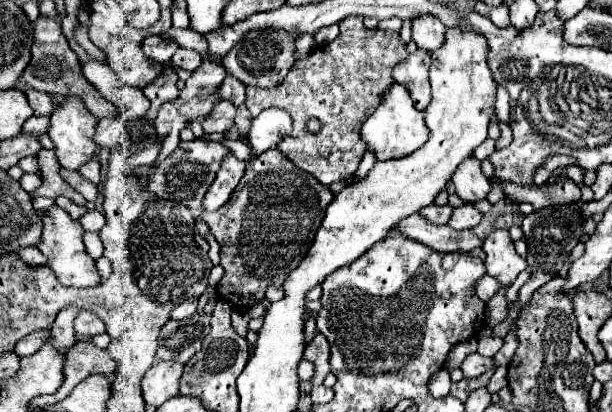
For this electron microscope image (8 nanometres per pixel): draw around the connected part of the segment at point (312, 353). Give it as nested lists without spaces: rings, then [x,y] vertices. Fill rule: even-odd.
[[[316,331],[314,339],[308,343],[304,357],[316,365],[316,377],[312,379],[312,385],[320,385],[330,373],[330,345],[320,331]]]

